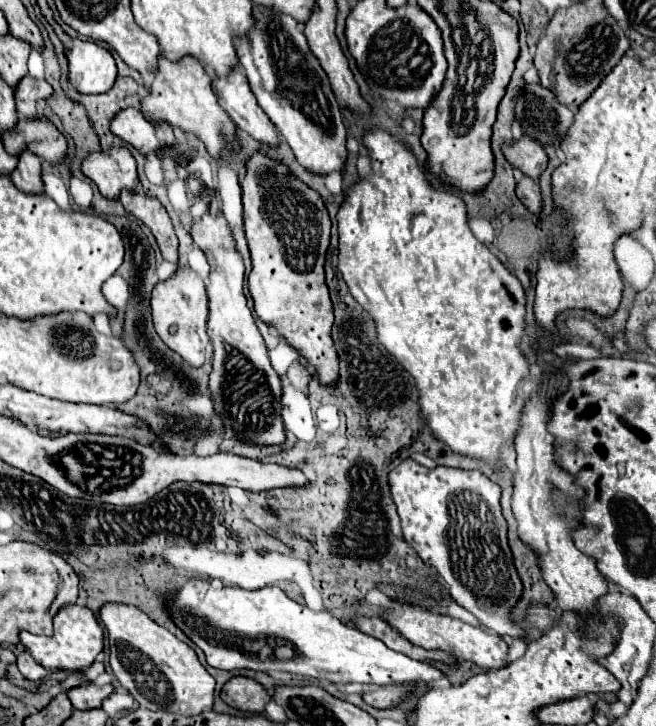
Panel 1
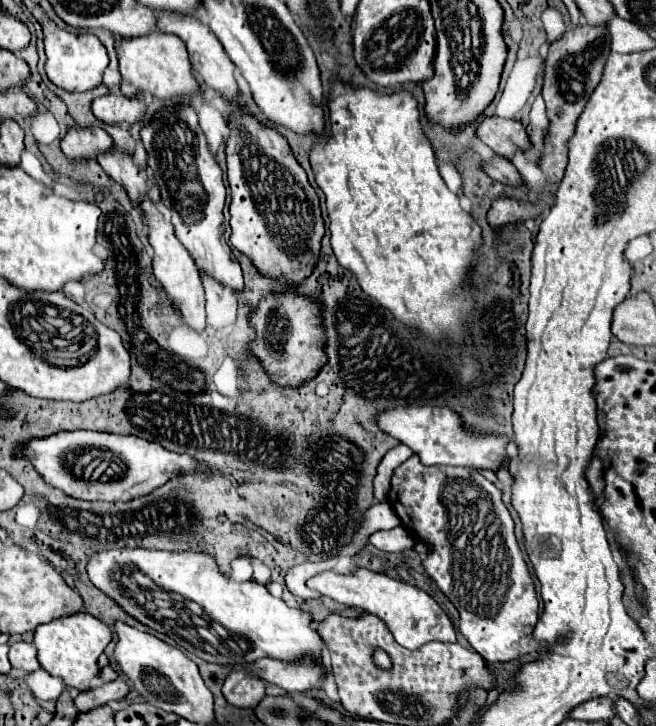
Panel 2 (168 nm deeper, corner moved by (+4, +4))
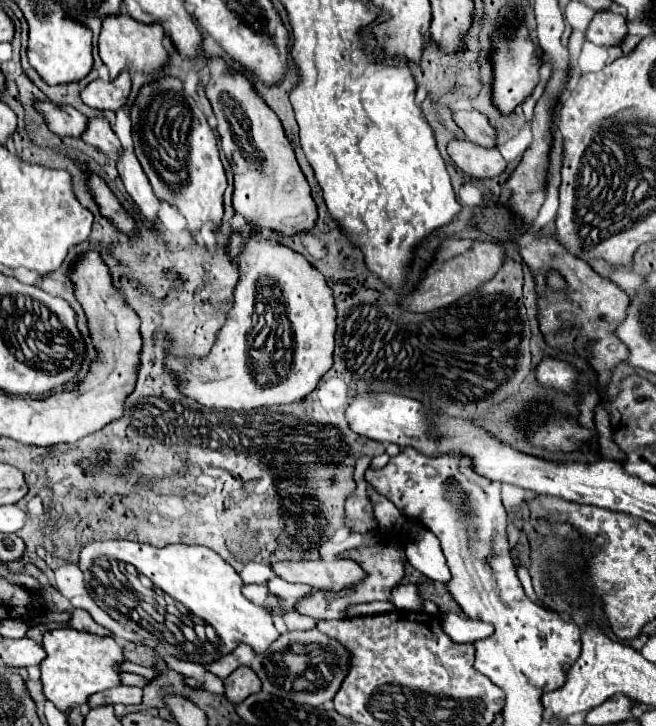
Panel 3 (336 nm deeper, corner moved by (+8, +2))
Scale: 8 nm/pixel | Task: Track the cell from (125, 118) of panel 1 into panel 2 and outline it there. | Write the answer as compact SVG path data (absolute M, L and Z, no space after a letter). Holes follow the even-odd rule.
M136 92L134 96L104 94L92 102L92 114L106 124L130 126L142 116L144 110L146 104L142 100L142 92Z

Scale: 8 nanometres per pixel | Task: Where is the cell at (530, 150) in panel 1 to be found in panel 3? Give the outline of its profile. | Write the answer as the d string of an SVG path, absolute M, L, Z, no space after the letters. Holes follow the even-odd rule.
M476 110L454 112L454 122L464 130L466 138L484 148L496 148L496 128Z

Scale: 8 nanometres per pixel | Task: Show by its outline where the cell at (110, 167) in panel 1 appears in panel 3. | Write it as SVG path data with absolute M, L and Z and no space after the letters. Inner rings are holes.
M36 102L38 112L46 118L48 128L58 134L58 136L74 136L80 138L82 130L86 128L88 118L84 114L80 114L78 110L70 108L70 106L58 106L54 102Z

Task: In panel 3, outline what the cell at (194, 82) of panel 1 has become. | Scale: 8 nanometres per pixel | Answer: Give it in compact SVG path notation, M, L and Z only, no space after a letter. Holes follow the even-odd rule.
M128 14L106 16L102 20L102 34L98 42L98 52L102 62L110 70L110 80L114 80L122 70L138 70L142 74L164 74L164 68L170 64L170 52L164 46L164 28L158 24L140 24Z

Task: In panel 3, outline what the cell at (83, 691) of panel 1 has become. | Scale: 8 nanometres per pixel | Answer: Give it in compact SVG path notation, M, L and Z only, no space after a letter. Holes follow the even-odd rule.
M114 686L106 692L98 692L90 696L86 706L94 708L94 706L104 706L104 704L140 704L140 702L142 702L142 688Z

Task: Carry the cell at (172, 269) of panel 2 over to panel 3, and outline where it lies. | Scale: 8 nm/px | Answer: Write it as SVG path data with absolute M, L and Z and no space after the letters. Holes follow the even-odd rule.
M122 152L120 160L118 160L118 172L120 172L120 178L126 186L126 192L132 196L132 200L140 208L140 214L154 226L156 238L160 238L160 234L156 230L160 200L154 196L152 186L144 174L140 162L136 160L136 156L132 152Z

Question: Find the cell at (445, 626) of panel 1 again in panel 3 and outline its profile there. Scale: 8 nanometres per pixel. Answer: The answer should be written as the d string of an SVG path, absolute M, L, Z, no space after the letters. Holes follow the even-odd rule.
M338 558L338 560L308 560L308 562L276 562L272 564L274 572L288 582L308 584L316 590L340 592L342 588L358 584L366 578L366 572L358 562Z

